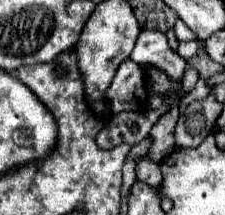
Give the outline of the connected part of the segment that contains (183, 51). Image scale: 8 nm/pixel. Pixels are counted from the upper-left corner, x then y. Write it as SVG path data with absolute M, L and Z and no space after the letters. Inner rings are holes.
M196 41L178 42L177 54L185 60L189 60L194 57L199 50L199 46Z

